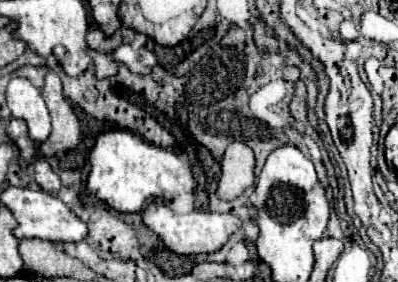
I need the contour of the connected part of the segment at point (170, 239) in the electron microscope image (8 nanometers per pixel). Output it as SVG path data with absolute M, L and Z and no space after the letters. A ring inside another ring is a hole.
M150 202L146 210L142 212L142 218L144 218L144 224L158 234L158 238L166 244L166 248L170 248L176 254L184 254L184 256L208 254L208 252L220 250L226 244L226 240L242 226L240 218L230 212L218 214L210 210L194 210L188 214L176 214L172 212L170 206L162 202Z

